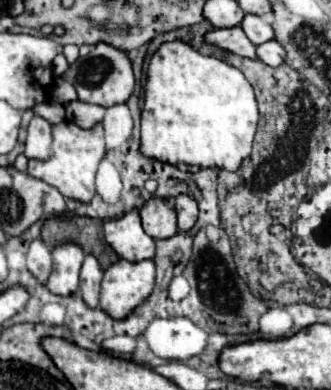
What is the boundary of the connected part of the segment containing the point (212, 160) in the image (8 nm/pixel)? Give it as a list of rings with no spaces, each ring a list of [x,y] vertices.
[[[182,40],[162,42],[154,52],[144,86],[144,108],[142,108],[142,144],[144,156],[168,162],[180,170],[196,172],[200,168],[224,168],[238,170],[242,160],[252,152],[252,140],[258,126],[258,104],[252,86],[246,76],[232,64],[196,52]]]

